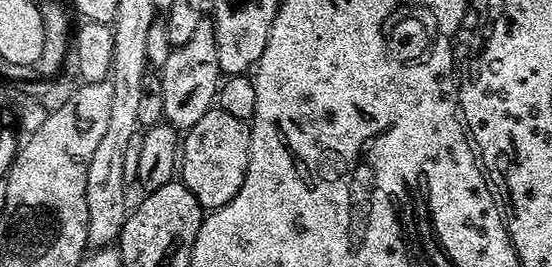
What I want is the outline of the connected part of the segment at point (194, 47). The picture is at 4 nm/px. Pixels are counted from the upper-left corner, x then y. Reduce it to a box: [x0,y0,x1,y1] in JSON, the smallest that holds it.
[159,18,223,133]

